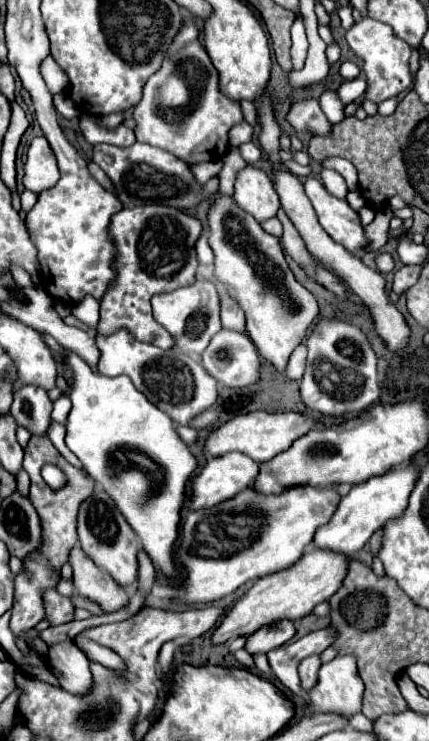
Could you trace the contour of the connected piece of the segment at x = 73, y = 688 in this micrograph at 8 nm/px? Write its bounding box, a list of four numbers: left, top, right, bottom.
[48,641,94,697]

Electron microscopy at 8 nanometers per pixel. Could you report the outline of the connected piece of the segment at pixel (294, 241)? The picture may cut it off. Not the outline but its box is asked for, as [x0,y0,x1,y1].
[276,209,312,265]

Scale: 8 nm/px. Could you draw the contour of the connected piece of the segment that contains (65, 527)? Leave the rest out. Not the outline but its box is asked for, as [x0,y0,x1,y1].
[10,437,94,641]

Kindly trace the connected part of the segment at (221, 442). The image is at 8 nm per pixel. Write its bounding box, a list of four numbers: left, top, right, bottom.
[202,411,316,463]

